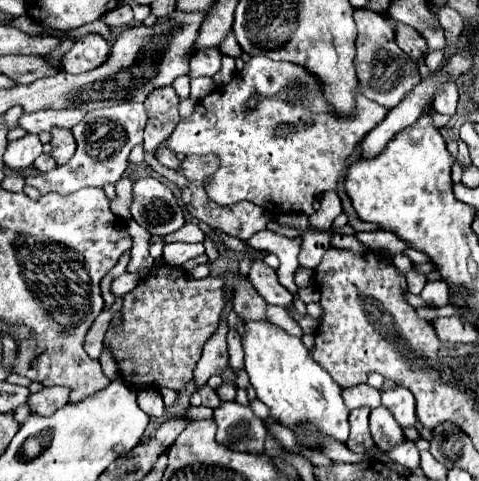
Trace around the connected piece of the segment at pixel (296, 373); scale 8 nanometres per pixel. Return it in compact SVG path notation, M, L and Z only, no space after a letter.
M247 322L245 326L245 372L257 390L257 398L269 408L269 416L301 436L307 448L321 448L325 436L347 444L349 410L341 398L341 386L311 358L301 338L289 336L271 322Z

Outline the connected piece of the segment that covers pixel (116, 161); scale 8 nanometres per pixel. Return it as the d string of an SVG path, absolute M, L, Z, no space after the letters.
M135 102L135 104L117 104L113 108L101 108L97 112L101 114L97 114L99 118L95 122L79 122L77 126L73 126L77 152L69 160L69 164L55 168L47 174L25 178L26 185L35 186L41 194L55 192L61 196L69 196L79 188L85 186L101 188L105 184L115 184L121 178L121 174L127 168L127 158L133 146L137 146L143 140L143 128L147 122L145 108L143 104Z

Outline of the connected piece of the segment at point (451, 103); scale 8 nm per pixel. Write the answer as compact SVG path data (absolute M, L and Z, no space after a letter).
M447 82L443 86L443 90L437 94L435 102L433 102L433 110L439 112L439 114L445 114L445 116L453 116L455 114L455 108L457 108L457 84L455 82Z

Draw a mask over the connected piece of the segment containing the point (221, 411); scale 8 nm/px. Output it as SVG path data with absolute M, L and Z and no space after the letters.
M223 402L215 412L213 420L217 424L215 440L235 452L261 452L265 444L265 422L259 420L249 406L237 402Z

